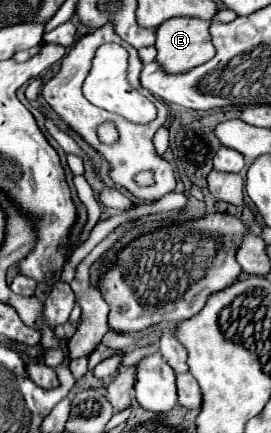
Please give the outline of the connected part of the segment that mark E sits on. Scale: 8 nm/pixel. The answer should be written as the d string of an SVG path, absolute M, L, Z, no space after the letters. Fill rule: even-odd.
M173 17L157 29L157 61L169 73L189 71L215 55L209 35L211 21Z

